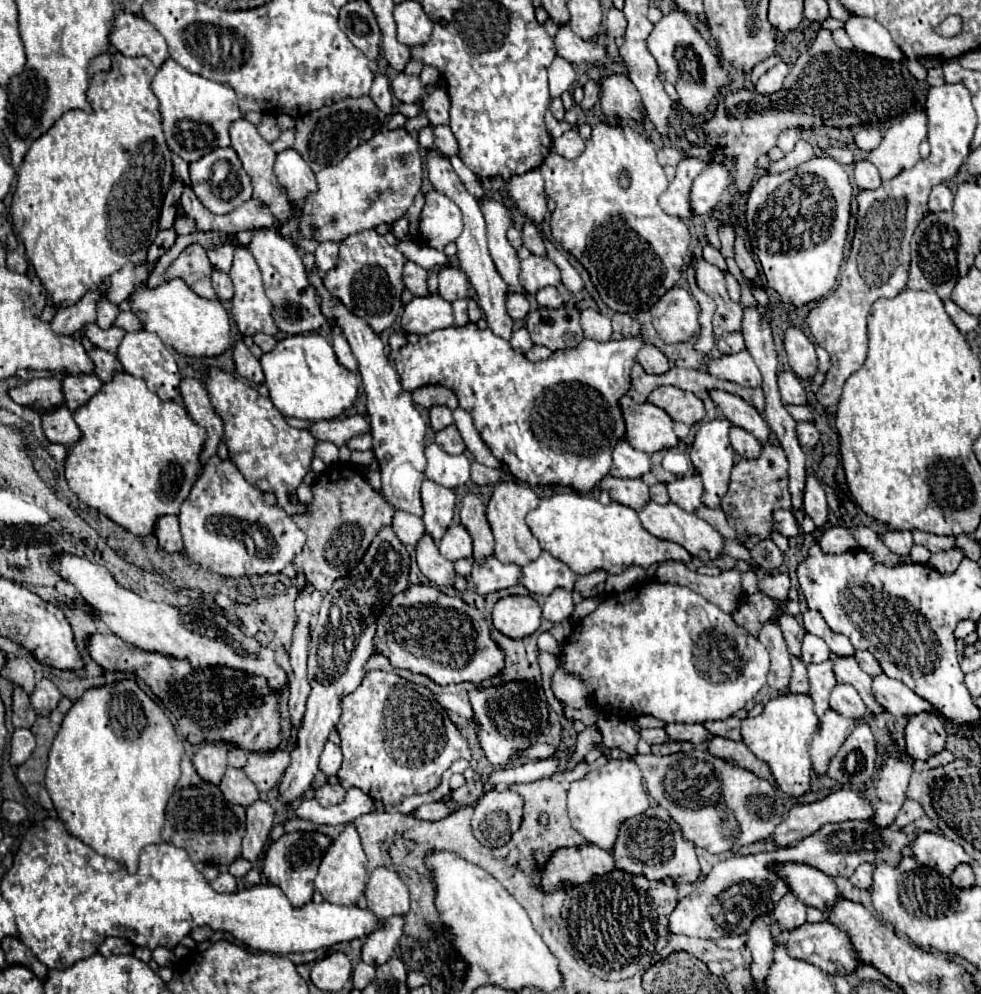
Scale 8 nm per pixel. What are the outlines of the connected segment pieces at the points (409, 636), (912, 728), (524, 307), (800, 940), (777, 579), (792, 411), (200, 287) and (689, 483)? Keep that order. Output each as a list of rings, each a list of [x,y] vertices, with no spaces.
[[[409,585],[405,593],[393,595],[393,599],[385,605],[385,611],[377,619],[377,633],[373,639],[377,653],[385,655],[393,667],[407,669],[411,673],[421,673],[433,679],[439,685],[473,681],[481,683],[487,677],[497,675],[503,669],[503,653],[497,643],[489,637],[489,627],[481,611],[459,597],[449,597],[435,589],[435,585]]]
[[[923,711],[909,717],[905,727],[905,751],[913,759],[927,761],[931,755],[939,753],[945,747],[947,731],[941,723],[941,717],[933,711]]]
[[[521,293],[507,295],[507,311],[509,311],[509,315],[511,315],[513,321],[523,319],[529,313],[529,309],[531,309],[531,305],[529,305],[529,301],[527,301],[525,295],[521,295]]]
[[[821,921],[821,923],[815,923],[815,925],[805,923],[799,929],[793,929],[793,931],[781,931],[781,933],[775,935],[775,943],[783,943],[791,957],[803,959],[811,965],[817,965],[819,969],[823,969],[829,975],[853,973],[861,965],[857,951],[853,951],[853,943],[849,939],[849,933],[841,931],[837,925],[833,925],[829,921]]]
[[[783,573],[777,575],[769,575],[769,577],[761,577],[759,579],[759,591],[765,593],[767,597],[771,597],[775,603],[785,605],[787,603],[787,591],[789,591],[789,577]]]
[[[787,405],[787,411],[789,415],[795,419],[795,421],[813,421],[813,415],[809,411],[809,407],[799,407],[799,405]]]
[[[189,245],[165,271],[165,279],[183,279],[199,297],[217,299],[215,291],[211,291],[211,271],[205,249],[201,245]]]
[[[697,473],[685,475],[685,477],[677,477],[675,481],[669,481],[667,491],[669,491],[669,497],[675,505],[693,513],[701,505],[703,483],[701,483],[701,477]]]

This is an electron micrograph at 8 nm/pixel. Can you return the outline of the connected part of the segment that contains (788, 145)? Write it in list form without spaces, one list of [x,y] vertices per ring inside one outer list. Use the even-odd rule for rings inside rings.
[[[787,129],[787,131],[783,131],[783,133],[779,135],[777,147],[781,147],[785,153],[789,153],[789,151],[793,151],[797,137],[799,137],[799,133],[797,133],[795,129]]]

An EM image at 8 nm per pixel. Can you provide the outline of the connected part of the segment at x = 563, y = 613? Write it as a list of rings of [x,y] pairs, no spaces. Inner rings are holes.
[[[555,589],[543,605],[543,617],[551,623],[561,623],[561,621],[571,617],[573,607],[575,605],[573,605],[571,593],[565,591],[565,589]]]

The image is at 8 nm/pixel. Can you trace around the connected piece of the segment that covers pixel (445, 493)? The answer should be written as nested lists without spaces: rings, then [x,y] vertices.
[[[423,481],[421,487],[421,501],[423,501],[423,525],[427,529],[427,533],[433,537],[435,543],[441,541],[443,533],[447,531],[447,527],[453,521],[453,513],[455,513],[455,493],[453,489],[441,487],[433,481]]]

